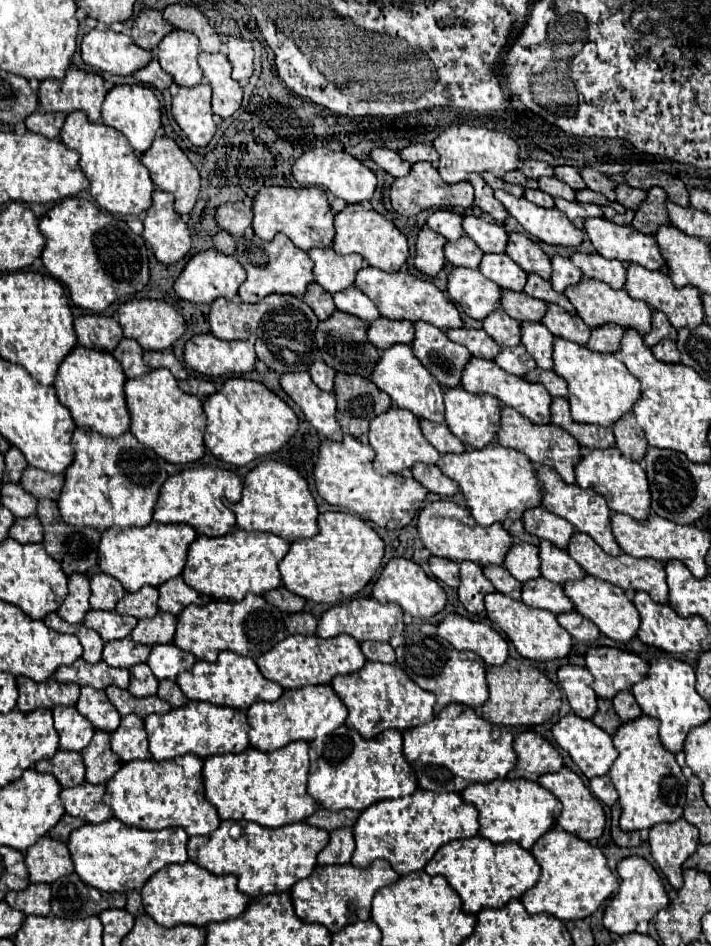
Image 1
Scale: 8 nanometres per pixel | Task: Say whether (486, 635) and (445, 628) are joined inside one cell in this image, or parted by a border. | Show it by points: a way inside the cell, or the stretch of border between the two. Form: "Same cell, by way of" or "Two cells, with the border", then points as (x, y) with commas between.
Same cell, by way of (466, 627)

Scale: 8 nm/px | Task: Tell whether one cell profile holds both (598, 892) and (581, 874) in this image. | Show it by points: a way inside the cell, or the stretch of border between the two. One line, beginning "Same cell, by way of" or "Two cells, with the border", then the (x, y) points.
Same cell, by way of (587, 883)

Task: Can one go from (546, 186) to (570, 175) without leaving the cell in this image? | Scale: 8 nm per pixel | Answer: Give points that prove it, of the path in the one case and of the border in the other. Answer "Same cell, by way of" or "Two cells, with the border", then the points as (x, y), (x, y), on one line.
Two cells, with the border (555, 177), (562, 180), (563, 183), (568, 184), (568, 186), (570, 186), (570, 188), (573, 188), (575, 191)

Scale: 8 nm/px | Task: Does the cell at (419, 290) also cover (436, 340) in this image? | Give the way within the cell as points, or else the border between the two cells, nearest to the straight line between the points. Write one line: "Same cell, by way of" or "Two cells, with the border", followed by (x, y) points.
Two cells, with the border (414, 323), (423, 321), (423, 323), (432, 324), (432, 326), (435, 326), (436, 328), (445, 331)

